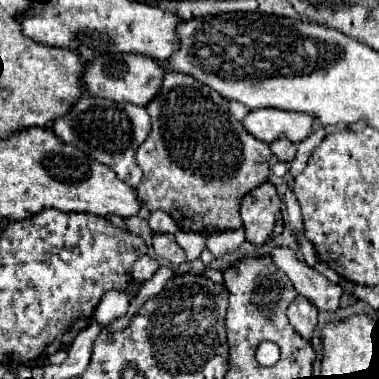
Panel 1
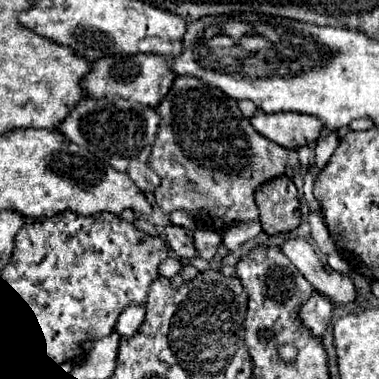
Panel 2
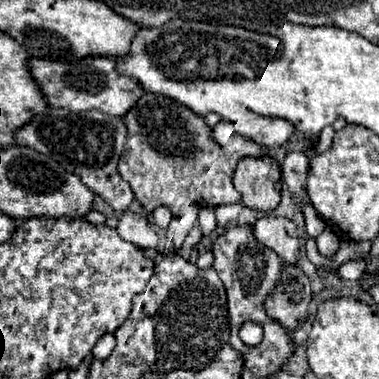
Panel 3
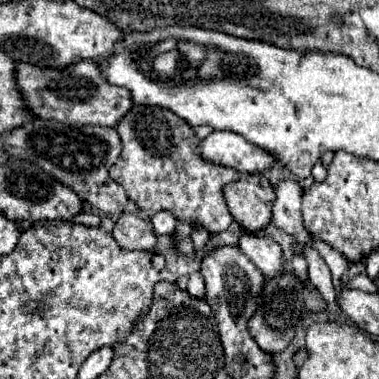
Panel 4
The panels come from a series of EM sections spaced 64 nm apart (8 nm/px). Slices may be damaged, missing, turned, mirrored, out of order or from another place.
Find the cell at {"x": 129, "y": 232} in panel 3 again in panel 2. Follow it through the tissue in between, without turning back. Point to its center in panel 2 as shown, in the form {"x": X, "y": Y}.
{"x": 184, "y": 247}

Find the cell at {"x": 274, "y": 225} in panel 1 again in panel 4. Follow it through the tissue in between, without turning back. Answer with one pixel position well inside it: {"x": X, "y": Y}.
{"x": 251, "y": 201}

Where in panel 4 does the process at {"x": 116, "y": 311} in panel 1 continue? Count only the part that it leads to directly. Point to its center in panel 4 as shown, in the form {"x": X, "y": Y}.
{"x": 99, "y": 362}

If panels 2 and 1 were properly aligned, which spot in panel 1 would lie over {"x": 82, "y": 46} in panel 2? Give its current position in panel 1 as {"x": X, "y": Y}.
{"x": 66, "y": 45}

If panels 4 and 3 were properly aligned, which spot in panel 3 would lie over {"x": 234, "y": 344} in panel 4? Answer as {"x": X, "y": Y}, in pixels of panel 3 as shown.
{"x": 243, "y": 319}

